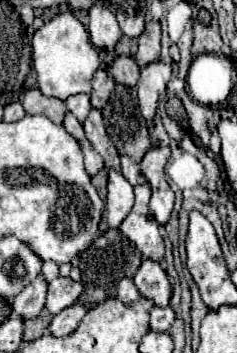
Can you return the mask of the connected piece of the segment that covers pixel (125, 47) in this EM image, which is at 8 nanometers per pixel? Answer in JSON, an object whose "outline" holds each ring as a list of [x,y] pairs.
{"outline":[[[122,36],[114,50],[116,50],[118,56],[134,56],[136,54],[136,40],[128,38],[128,36]]]}

